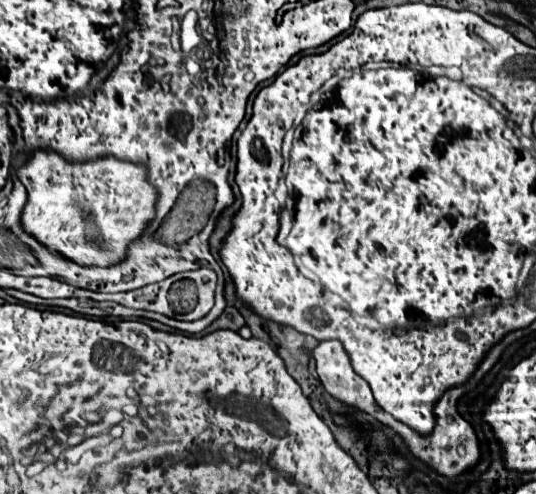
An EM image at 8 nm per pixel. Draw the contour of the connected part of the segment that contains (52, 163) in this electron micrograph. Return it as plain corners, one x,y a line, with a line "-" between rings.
37,151
19,171
29,199
23,209
23,227
43,245
79,265
111,265
125,257
125,247
141,235
155,217
155,189
145,179
145,169
115,157
103,157
89,163
67,163
51,151

